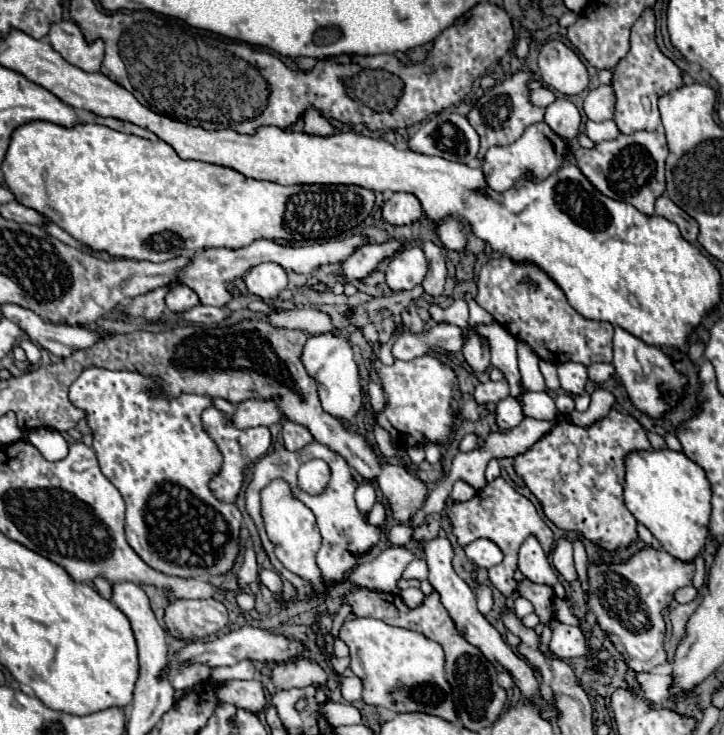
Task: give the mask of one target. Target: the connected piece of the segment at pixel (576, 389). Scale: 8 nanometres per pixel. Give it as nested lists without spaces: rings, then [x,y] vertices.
[[[572,361],[558,365],[558,377],[560,377],[560,387],[568,393],[574,393],[574,395],[584,393],[584,387],[588,383],[586,367],[572,363]]]

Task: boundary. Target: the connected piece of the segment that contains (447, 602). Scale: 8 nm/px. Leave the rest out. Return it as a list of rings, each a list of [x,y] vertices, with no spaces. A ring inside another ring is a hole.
[[[436,537],[432,541],[418,541],[424,549],[424,555],[426,555],[426,563],[428,563],[428,569],[430,569],[430,575],[428,575],[428,581],[430,585],[434,587],[434,591],[440,595],[440,601],[442,605],[446,607],[446,611],[450,613],[456,629],[462,633],[462,637],[466,637],[466,641],[470,641],[474,647],[478,647],[484,657],[488,661],[492,661],[492,665],[498,669],[498,671],[508,671],[512,677],[514,677],[514,683],[520,687],[522,695],[526,699],[530,699],[532,703],[536,705],[542,705],[542,697],[538,693],[538,677],[536,673],[532,671],[532,667],[522,659],[518,657],[508,645],[506,641],[500,637],[500,633],[484,619],[484,615],[476,609],[476,595],[472,593],[472,589],[456,575],[454,567],[452,567],[452,545],[446,537]]]

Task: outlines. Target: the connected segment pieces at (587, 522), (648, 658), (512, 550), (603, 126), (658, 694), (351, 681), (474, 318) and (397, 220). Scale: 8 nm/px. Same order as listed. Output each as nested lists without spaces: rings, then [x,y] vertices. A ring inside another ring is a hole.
[[[612,409],[604,419],[586,429],[560,421],[528,453],[514,459],[514,469],[540,499],[546,517],[554,525],[564,531],[578,531],[604,549],[614,551],[634,543],[634,537],[638,539],[636,519],[624,505],[622,489],[624,455],[640,449],[650,449],[642,425],[634,417]]]
[[[646,545],[644,549],[638,549],[628,561],[624,563],[588,563],[588,593],[586,593],[586,607],[590,613],[594,613],[596,621],[600,623],[600,629],[608,635],[616,651],[628,661],[632,659],[634,671],[650,671],[656,665],[666,663],[664,653],[664,617],[662,609],[670,605],[670,597],[674,597],[676,589],[690,585],[694,577],[694,563],[680,561],[666,553],[660,547]]]
[[[496,479],[492,483],[488,483],[484,489],[480,489],[476,493],[476,497],[472,497],[470,501],[466,503],[452,503],[448,499],[446,503],[446,513],[450,517],[450,523],[454,527],[454,535],[458,539],[458,543],[464,547],[468,545],[470,541],[474,539],[480,539],[480,537],[486,537],[490,541],[494,541],[502,553],[504,553],[504,561],[496,567],[492,567],[488,573],[490,573],[490,581],[496,585],[496,589],[502,593],[502,595],[510,595],[514,591],[518,591],[522,597],[526,597],[532,605],[534,605],[534,611],[536,615],[540,617],[542,623],[548,623],[552,617],[554,617],[554,609],[552,609],[552,587],[548,585],[534,585],[530,581],[522,581],[522,583],[516,583],[512,579],[512,573],[516,569],[516,563],[518,563],[518,547],[522,545],[522,541],[528,537],[528,535],[536,535],[540,545],[544,547],[544,551],[550,551],[552,543],[554,543],[554,535],[550,531],[550,527],[542,521],[542,517],[538,515],[536,507],[532,505],[530,499],[526,499],[524,495],[520,495],[514,487],[510,487],[504,479]]]
[[[602,121],[602,123],[588,123],[586,135],[588,135],[594,143],[600,143],[600,141],[616,139],[616,137],[620,135],[620,131],[618,131],[618,127],[614,125],[614,121]]]
[[[670,665],[658,667],[650,673],[634,673],[634,681],[650,703],[658,707],[666,707],[670,703]]]
[[[354,675],[350,677],[344,677],[340,681],[340,691],[342,691],[342,697],[354,697],[354,701],[358,699],[358,691],[362,691],[362,681]]]
[[[466,295],[464,297],[468,307],[470,307],[470,319],[468,319],[468,325],[490,325],[494,323],[494,317],[490,317],[490,313],[486,309],[482,309],[474,299],[472,295]]]
[[[392,193],[392,197],[382,205],[382,219],[394,227],[412,225],[414,221],[422,219],[422,205],[410,193]]]

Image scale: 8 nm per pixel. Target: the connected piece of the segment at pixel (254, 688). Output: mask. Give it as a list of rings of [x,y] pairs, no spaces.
[[[258,679],[224,681],[222,685],[218,685],[218,697],[222,697],[222,701],[226,703],[232,703],[242,709],[250,709],[254,713],[260,713],[266,707],[264,687]]]

